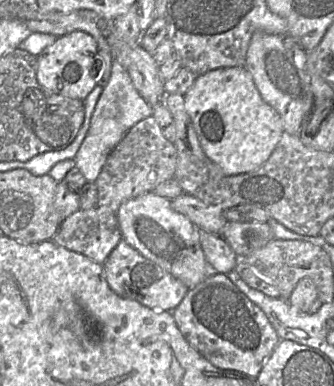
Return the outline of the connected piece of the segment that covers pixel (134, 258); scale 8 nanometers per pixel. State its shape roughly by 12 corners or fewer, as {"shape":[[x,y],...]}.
{"shape":[[123,238],[102,265],[117,295],[172,312],[189,290]]}

